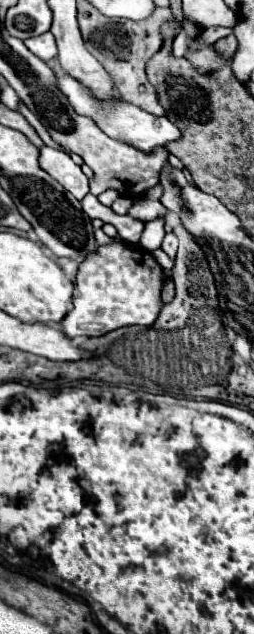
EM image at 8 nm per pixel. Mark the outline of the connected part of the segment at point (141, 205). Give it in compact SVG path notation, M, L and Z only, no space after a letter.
M143 198L133 203L129 215L143 222L151 221L159 217L167 217L169 211L159 202Z

